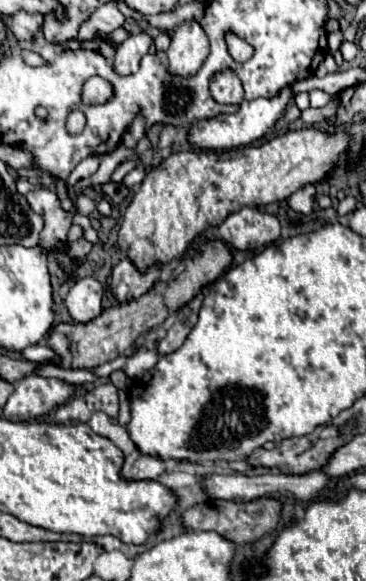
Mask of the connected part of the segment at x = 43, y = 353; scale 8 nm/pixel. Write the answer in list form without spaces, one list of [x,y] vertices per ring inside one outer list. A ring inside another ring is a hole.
[[[37,344],[37,346],[25,348],[23,356],[31,362],[49,362],[49,364],[55,364],[55,366],[61,364],[61,356],[55,354],[53,348],[49,348],[47,344]]]

